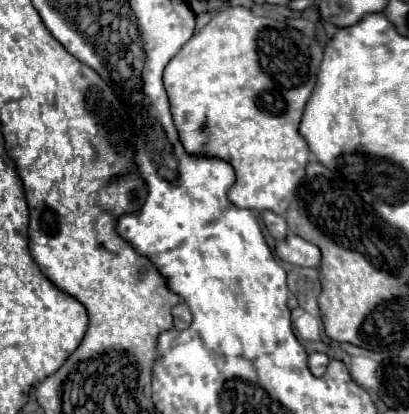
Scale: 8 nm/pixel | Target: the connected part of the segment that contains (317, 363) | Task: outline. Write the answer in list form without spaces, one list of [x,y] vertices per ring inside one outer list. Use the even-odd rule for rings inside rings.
[[[321,352],[309,354],[309,370],[313,376],[323,376],[327,364],[329,364],[329,358],[325,354],[321,354]]]

